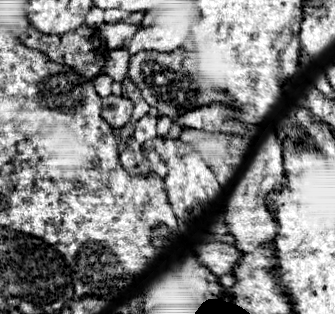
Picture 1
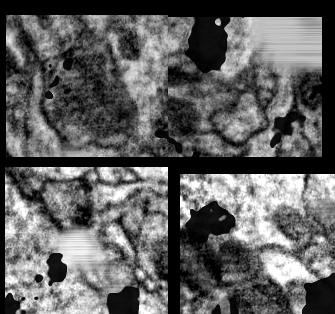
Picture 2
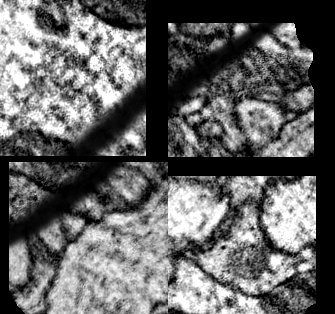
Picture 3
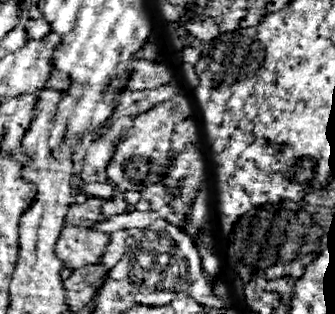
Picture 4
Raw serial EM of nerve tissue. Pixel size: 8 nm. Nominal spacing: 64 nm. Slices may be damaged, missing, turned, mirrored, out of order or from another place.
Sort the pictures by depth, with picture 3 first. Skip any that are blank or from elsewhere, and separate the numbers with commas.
3, 4, 1, 2

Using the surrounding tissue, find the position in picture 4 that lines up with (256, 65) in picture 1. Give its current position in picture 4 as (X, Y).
(91, 18)

